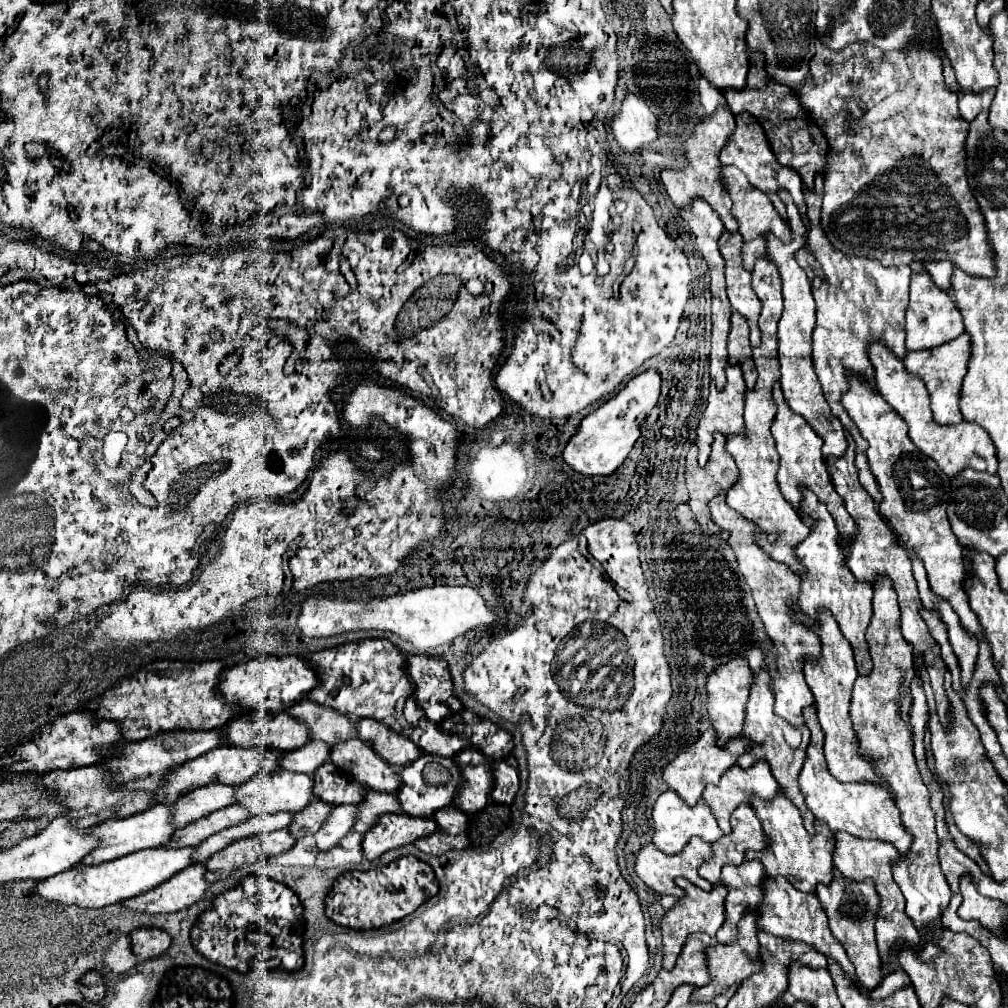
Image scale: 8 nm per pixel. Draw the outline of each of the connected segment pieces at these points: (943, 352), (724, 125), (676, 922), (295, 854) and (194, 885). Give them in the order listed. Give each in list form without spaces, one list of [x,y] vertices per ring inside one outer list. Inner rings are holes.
[[[962,333],[960,337],[956,337],[944,345],[938,345],[932,349],[922,349],[922,351],[906,351],[906,355],[904,355],[906,369],[924,379],[926,389],[932,399],[934,421],[940,425],[954,425],[954,423],[962,421],[962,413],[958,409],[958,393],[960,393],[964,373],[968,369],[968,357],[970,357],[968,333]]]
[[[718,107],[712,115],[704,115],[698,125],[694,127],[692,135],[684,141],[684,157],[686,157],[686,167],[682,169],[664,169],[660,173],[662,185],[666,187],[666,193],[670,195],[672,203],[680,209],[686,209],[692,203],[692,197],[700,197],[704,201],[708,201],[708,205],[712,205],[712,209],[718,213],[718,217],[722,219],[724,227],[728,231],[736,231],[736,221],[732,221],[730,215],[730,207],[732,201],[728,197],[728,193],[722,187],[720,181],[720,161],[718,161],[718,153],[724,147],[724,141],[728,139],[728,133],[732,133],[732,129],[736,127],[734,123],[734,115],[726,109],[726,107]]]
[[[678,877],[676,879],[676,885],[680,889],[684,889],[684,897],[680,897],[668,911],[666,915],[662,917],[662,945],[664,945],[664,969],[672,969],[678,955],[680,955],[680,949],[688,937],[688,933],[694,933],[694,931],[704,931],[708,933],[710,937],[716,935],[716,931],[720,929],[720,925],[724,923],[724,897],[726,897],[726,889],[724,885],[714,885],[712,891],[704,891],[700,887],[696,887],[694,883],[690,883],[688,879],[684,877]]]
[[[308,835],[308,837],[296,839],[296,843],[286,853],[280,853],[276,857],[268,857],[268,861],[274,863],[274,865],[304,865],[304,867],[310,867],[316,861],[316,853],[318,853],[316,841],[314,841],[312,835]]]
[[[204,863],[188,865],[186,869],[182,869],[182,873],[170,877],[170,881],[160,883],[156,889],[150,889],[148,893],[122,901],[122,905],[126,909],[150,915],[176,913],[180,909],[186,909],[188,905],[194,905],[204,895],[204,891],[208,889],[204,873],[206,873]]]

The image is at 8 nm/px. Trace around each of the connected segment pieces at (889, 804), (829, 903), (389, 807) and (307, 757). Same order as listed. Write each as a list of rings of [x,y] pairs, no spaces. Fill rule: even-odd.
[[[816,705],[804,707],[802,715],[806,721],[806,727],[812,733],[810,743],[806,747],[806,759],[804,759],[802,771],[798,775],[798,785],[800,785],[800,791],[806,799],[808,809],[818,819],[826,821],[828,827],[832,829],[832,833],[846,831],[846,833],[860,837],[860,839],[888,841],[898,849],[898,853],[902,853],[902,855],[908,853],[908,843],[912,841],[912,837],[900,825],[900,811],[896,809],[890,791],[886,787],[870,783],[870,781],[842,783],[836,777],[832,777],[832,773],[828,771],[828,765],[826,765],[826,759],[824,759],[824,751],[822,751],[822,729],[816,719]]]
[[[840,875],[834,876],[830,885],[818,885],[816,895],[822,901],[824,911],[828,913],[830,919],[830,931],[834,937],[844,945],[854,969],[856,969],[856,979],[860,985],[866,989],[876,989],[882,981],[880,977],[880,955],[878,955],[878,945],[876,945],[876,935],[874,935],[874,919],[878,911],[878,893],[874,893],[874,885],[870,881],[864,883],[846,883],[845,878]]]
[[[368,791],[364,795],[364,799],[358,803],[358,817],[356,823],[352,827],[352,831],[356,833],[366,833],[380,815],[386,813],[400,813],[400,803],[396,801],[396,797],[392,793],[380,793],[380,791]]]
[[[308,741],[300,749],[288,751],[280,757],[280,769],[294,771],[294,773],[308,773],[312,775],[322,763],[328,761],[328,745],[324,741]],[[294,767],[316,767],[316,769],[294,769]]]

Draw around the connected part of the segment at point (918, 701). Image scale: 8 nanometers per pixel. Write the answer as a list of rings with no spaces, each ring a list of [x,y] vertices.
[[[912,679],[912,693],[914,693],[912,725],[914,725],[914,735],[916,735],[916,761],[926,761],[924,735],[926,735],[926,731],[928,731],[930,711],[928,711],[926,693],[924,693],[924,689],[922,689],[922,681],[920,681],[920,679]]]

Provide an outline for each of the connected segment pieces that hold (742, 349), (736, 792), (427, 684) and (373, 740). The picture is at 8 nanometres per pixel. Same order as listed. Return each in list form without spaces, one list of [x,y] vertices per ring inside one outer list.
[[[732,311],[730,321],[732,321],[730,335],[728,335],[730,355],[750,355],[752,347],[750,347],[750,341],[748,341],[748,323],[746,323],[746,319],[738,311]]]
[[[756,761],[752,767],[742,769],[740,765],[732,765],[732,769],[728,769],[722,777],[718,785],[706,785],[702,799],[708,801],[712,815],[718,821],[718,827],[724,831],[724,835],[730,833],[730,813],[732,809],[736,809],[736,803],[748,803],[750,797],[760,797],[760,799],[772,799],[778,793],[778,783],[770,773],[770,767],[766,761]]]
[[[408,657],[406,673],[414,683],[414,697],[424,715],[440,723],[440,717],[448,717],[448,713],[458,713],[462,703],[454,697],[452,681],[448,673],[448,665],[440,657]]]
[[[358,719],[356,737],[366,741],[388,765],[404,767],[422,755],[420,749],[412,745],[412,741],[400,737],[398,733],[392,733],[392,729],[374,719]]]

